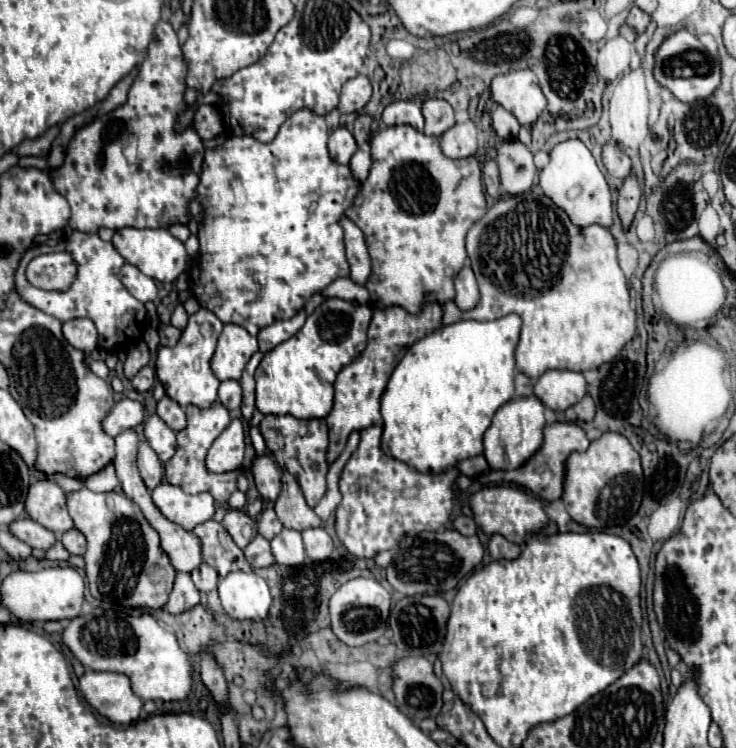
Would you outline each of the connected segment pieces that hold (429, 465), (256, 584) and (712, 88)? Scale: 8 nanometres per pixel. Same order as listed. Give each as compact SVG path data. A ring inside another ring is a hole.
M508 314L490 322L460 320L414 342L394 368L380 402L384 420L382 450L426 474L438 474L464 458L482 454L482 436L490 428L494 412L514 398L514 350L520 324L522 320L518 314Z
M236 570L218 584L224 612L234 620L260 622L268 617L272 596L264 578L254 572Z
M684 28L678 30L676 34L672 34L670 38L666 38L662 42L662 46L658 48L654 76L664 88L668 88L682 102L694 102L694 100L710 98L720 86L720 66L714 64L714 58L702 46L698 36L690 34Z

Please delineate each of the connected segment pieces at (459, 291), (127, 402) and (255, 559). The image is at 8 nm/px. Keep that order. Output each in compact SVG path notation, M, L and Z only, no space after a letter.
M470 266L460 270L454 286L456 286L456 298L454 298L456 306L460 310L472 310L478 304L480 294L478 294L478 284L476 284L476 278L474 278Z
M122 398L118 400L110 414L104 418L104 430L108 430L110 436L118 436L124 430L136 428L144 422L144 404L138 400Z
M254 536L254 540L244 548L244 556L252 568L264 568L274 564L274 556L270 552L270 542L264 536Z

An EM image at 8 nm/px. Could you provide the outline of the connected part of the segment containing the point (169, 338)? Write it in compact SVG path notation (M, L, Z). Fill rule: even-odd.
M162 324L162 326L158 328L158 332L160 332L160 344L162 344L162 346L176 346L176 342L178 342L180 336L182 336L182 332L180 332L178 328L170 326L170 324Z

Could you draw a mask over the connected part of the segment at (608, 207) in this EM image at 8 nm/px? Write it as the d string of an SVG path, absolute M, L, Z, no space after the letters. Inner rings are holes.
M566 140L550 152L550 162L539 170L540 188L544 194L560 206L576 226L612 226L612 196L604 174L596 166L594 156L580 140Z

